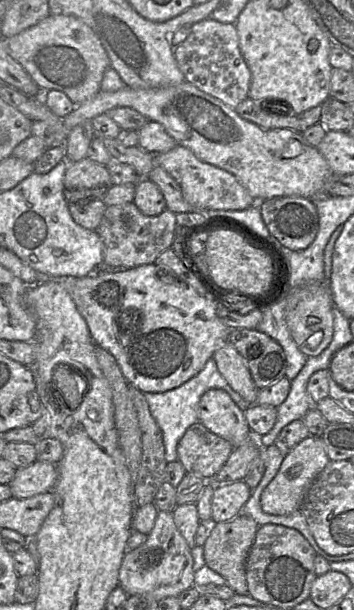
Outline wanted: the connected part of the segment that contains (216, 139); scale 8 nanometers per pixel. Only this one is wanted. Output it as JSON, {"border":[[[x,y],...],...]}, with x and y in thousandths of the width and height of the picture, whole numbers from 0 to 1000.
{"border":[[[525,133],[452,144],[353,141],[331,149],[282,148],[249,166],[212,172],[201,185],[175,192],[186,221],[223,202],[260,197],[328,175],[376,177],[418,198],[458,203],[500,238],[531,243],[568,264],[653,284],[723,330],[791,321],[932,321],[915,316],[918,298],[938,285],[932,274],[850,216],[816,210],[737,210],[678,192],[658,177],[610,159]]]}

